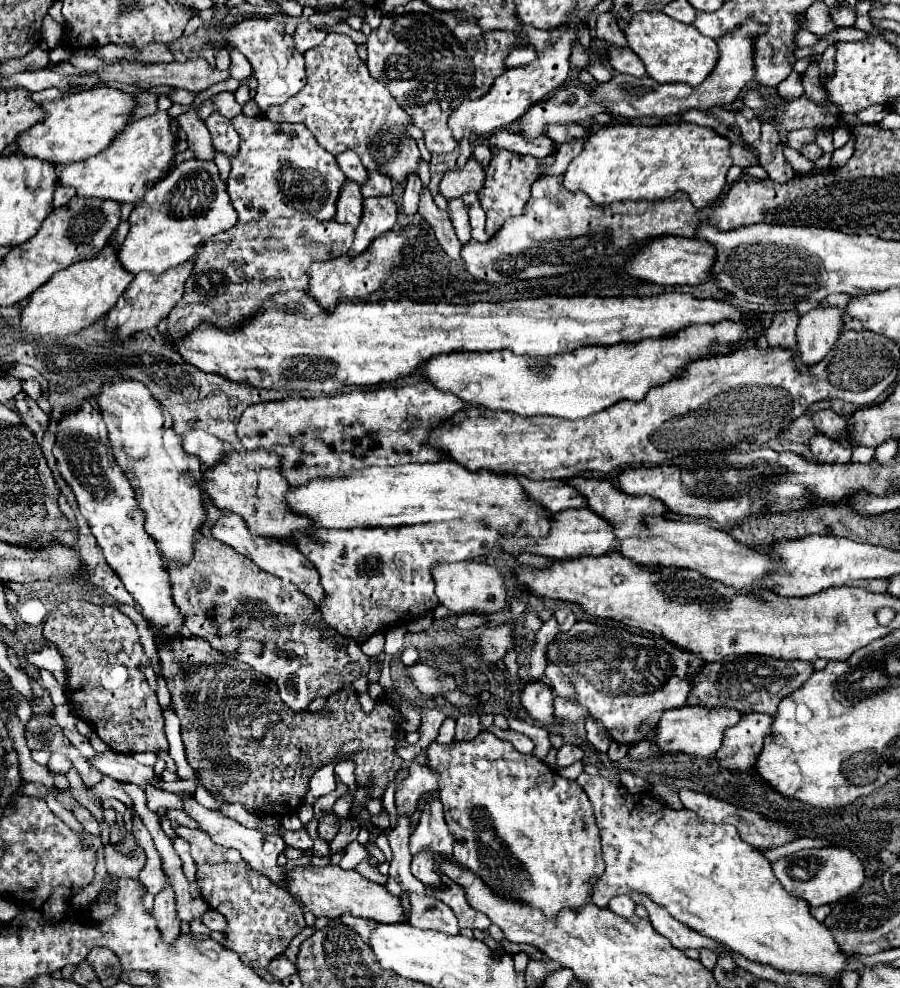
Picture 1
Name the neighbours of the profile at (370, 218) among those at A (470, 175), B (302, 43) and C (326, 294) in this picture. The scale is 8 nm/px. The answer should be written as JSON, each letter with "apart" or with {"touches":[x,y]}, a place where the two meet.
{"A":"apart","B":"apart","C":{"touches":[371,243]}}

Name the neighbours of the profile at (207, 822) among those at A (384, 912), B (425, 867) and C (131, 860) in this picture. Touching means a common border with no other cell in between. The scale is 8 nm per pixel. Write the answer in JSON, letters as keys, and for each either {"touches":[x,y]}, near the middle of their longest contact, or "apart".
{"A":{"touches":[283,877]},"B":"apart","C":"apart"}

